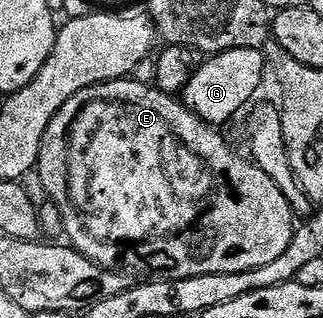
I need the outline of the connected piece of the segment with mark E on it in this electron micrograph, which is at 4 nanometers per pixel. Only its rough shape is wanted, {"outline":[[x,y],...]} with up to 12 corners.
{"outline":[[154,83],[73,94],[37,173],[70,247],[185,278],[217,190],[255,202],[241,270],[297,227],[277,182]]}

